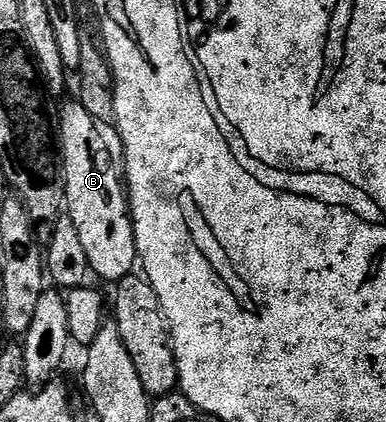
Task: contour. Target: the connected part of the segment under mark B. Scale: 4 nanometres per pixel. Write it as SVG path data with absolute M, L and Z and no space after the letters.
M64 103L59 114L59 137L67 187L65 215L73 218L73 226L77 226L85 258L89 258L90 271L103 280L121 281L136 271L139 251L131 221L125 172L120 164L123 143L119 129L114 124L93 118L81 103Z

